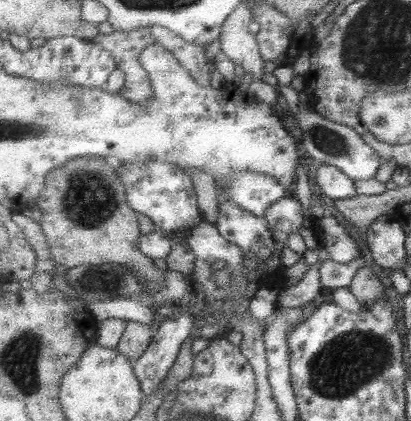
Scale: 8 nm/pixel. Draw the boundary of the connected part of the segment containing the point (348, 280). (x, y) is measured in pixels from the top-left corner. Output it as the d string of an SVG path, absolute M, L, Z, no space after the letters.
M360 256L350 263L336 263L329 257L320 264L321 288L329 292L336 287L347 287L352 285L356 274L366 267L366 259Z

